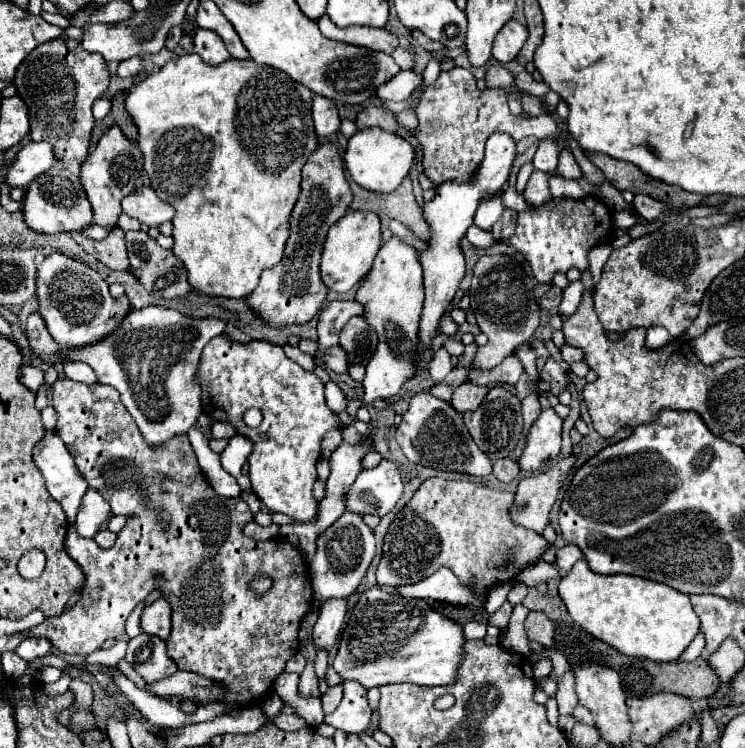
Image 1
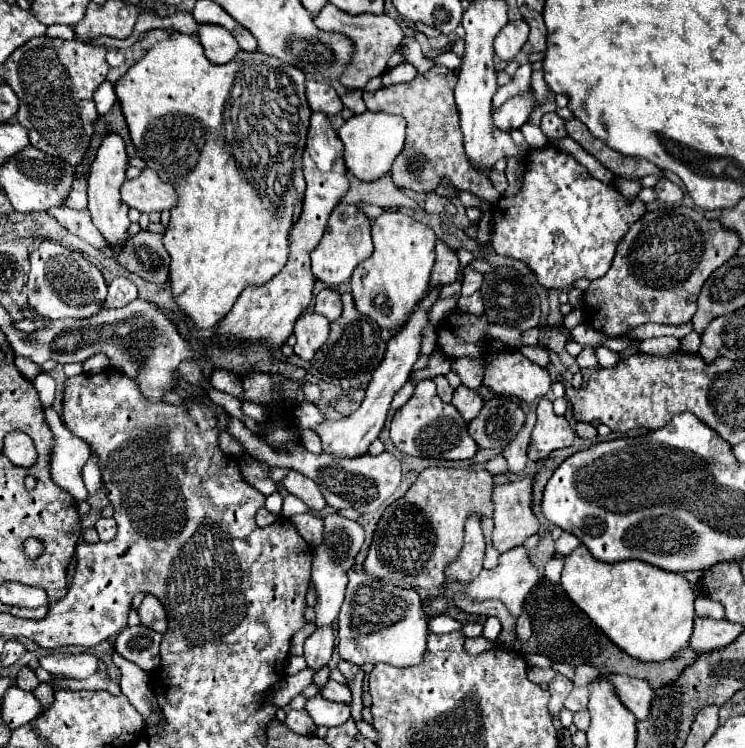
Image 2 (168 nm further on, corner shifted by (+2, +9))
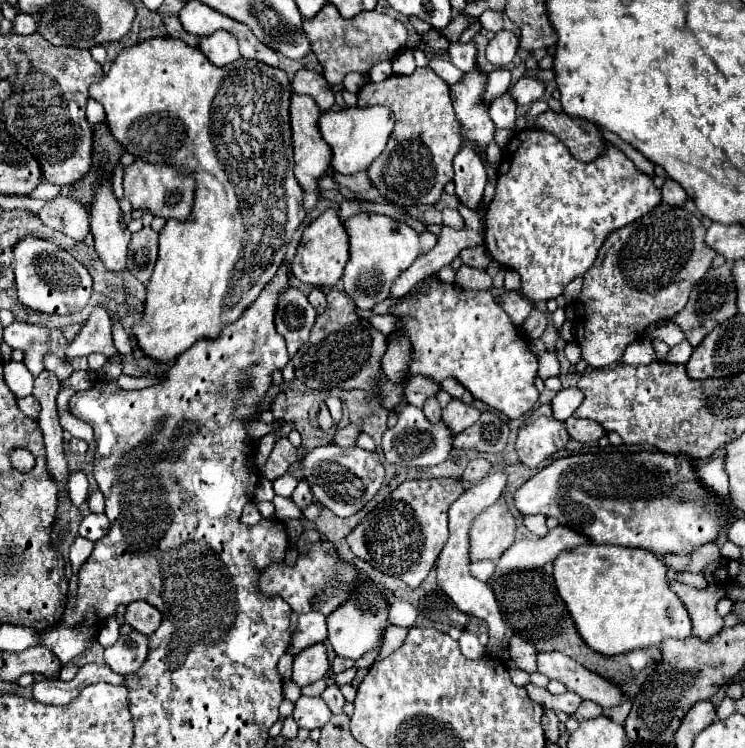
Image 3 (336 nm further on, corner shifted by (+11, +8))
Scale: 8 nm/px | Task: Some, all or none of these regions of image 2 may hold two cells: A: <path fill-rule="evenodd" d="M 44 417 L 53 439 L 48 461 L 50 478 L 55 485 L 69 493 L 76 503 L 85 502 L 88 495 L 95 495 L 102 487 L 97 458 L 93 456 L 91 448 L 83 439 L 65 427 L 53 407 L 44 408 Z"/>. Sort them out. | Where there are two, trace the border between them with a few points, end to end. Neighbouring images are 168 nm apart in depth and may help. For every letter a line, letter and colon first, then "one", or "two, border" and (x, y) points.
A: two, border (92, 456), (81, 470), (81, 478), (88, 494)

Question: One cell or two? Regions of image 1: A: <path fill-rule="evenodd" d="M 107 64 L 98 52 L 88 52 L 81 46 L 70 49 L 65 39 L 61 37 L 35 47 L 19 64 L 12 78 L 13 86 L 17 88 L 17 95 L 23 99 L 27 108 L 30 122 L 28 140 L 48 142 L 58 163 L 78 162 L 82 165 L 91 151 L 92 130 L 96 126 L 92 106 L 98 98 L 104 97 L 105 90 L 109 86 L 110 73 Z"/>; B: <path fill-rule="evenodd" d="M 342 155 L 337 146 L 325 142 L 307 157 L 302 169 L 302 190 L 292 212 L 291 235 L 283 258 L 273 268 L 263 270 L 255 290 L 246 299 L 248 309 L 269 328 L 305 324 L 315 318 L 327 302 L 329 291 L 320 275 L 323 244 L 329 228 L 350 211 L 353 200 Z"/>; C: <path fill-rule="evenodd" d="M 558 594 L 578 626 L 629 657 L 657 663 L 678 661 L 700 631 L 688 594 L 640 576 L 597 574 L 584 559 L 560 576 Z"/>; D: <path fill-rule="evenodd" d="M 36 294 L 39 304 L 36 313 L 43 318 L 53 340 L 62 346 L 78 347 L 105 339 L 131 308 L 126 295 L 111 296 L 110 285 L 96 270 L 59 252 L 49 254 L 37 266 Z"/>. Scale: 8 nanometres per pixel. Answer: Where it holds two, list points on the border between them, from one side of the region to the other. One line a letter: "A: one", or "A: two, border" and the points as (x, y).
A: one
B: one
C: one
D: one

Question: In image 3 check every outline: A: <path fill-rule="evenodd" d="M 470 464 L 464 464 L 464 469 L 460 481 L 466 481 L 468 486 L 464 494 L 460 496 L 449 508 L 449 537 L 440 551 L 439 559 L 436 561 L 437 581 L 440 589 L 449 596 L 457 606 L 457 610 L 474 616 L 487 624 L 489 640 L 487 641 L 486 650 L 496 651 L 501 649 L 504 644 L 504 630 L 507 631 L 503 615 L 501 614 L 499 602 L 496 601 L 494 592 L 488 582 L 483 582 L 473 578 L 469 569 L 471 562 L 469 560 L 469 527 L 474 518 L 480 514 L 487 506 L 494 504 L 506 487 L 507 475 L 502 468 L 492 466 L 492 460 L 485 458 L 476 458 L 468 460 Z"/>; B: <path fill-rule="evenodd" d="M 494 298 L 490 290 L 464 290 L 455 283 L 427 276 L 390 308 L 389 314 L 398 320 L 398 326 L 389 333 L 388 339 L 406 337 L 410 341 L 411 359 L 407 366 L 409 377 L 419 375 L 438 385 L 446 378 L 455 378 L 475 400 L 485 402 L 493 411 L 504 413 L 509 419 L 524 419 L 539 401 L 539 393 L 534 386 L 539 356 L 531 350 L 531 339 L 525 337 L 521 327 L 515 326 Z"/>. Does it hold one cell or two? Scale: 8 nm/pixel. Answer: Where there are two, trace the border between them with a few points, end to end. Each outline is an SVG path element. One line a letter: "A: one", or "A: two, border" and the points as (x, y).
A: two, border (494, 467), (481, 479), (468, 485)
B: one

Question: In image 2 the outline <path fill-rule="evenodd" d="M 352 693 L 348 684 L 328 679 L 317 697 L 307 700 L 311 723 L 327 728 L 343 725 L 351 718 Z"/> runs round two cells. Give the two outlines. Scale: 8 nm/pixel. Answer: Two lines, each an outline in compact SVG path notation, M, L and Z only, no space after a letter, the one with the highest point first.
M328 679L325 686L320 688L320 695L329 701L350 703L352 693L348 684L341 684L333 679Z
M320 694L308 699L305 709L309 713L311 723L327 728L343 725L352 714L350 703L329 701Z

